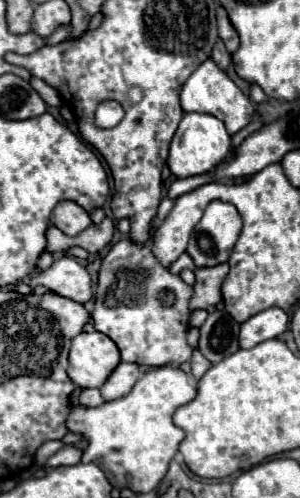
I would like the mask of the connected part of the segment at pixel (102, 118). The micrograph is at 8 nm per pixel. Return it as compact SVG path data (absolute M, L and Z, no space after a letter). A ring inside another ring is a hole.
M113 100L101 102L95 112L95 124L99 128L117 126L121 122L121 118L123 118L123 108L119 106L119 102L113 102Z

